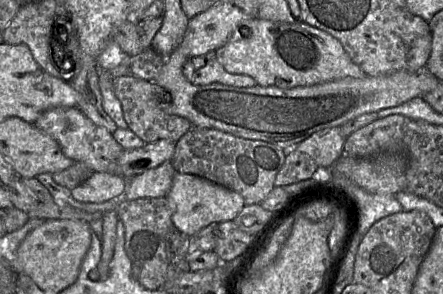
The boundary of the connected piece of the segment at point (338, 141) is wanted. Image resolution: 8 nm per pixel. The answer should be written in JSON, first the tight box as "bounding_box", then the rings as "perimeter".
{"bounding_box":[296,127,345,169],"perimeter":[[[340,127],[316,132],[300,142],[296,149],[310,156],[321,169],[329,169],[343,154],[345,137]]]}

